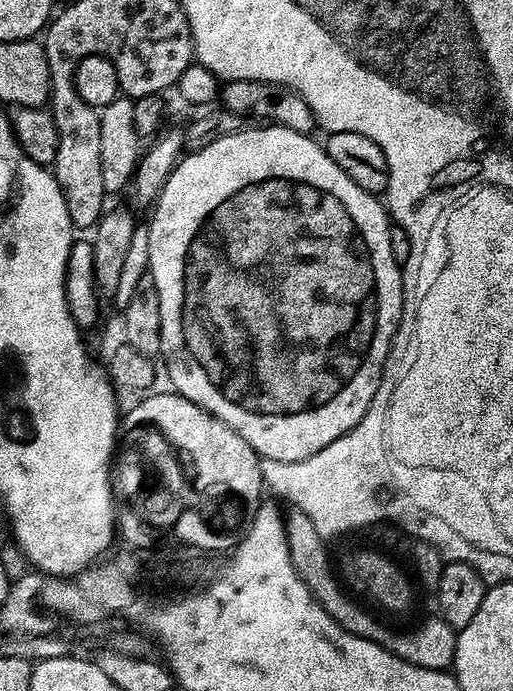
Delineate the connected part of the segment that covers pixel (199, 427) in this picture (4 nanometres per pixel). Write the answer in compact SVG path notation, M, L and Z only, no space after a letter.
M175 390L167 391L153 391L143 398L137 399L140 401L129 410L128 417L125 420L123 417L123 427L125 424L128 430L135 429L139 420L152 420L152 424L160 424L160 428L164 428L164 432L168 432L168 436L172 436L172 440L176 440L178 448L184 448L184 452L188 452L188 456L192 456L192 464L196 464L196 472L200 472L199 487L201 489L212 484L216 484L216 488L236 488L236 492L240 492L240 501L245 505L259 505L262 500L260 491L264 492L266 487L260 469L261 457L256 455L250 442L246 442L246 438L242 438L242 434L238 434L233 428L226 426L226 422L222 422L214 414L210 414L202 406L190 402L190 398L181 396Z

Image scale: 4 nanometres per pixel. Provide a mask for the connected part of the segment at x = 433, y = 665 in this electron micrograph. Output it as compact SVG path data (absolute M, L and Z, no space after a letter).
M297 510L290 512L289 516L283 517L284 537L288 543L294 570L300 580L306 582L310 594L314 594L322 610L326 610L326 614L330 614L330 618L334 618L334 622L338 622L342 630L358 638L375 640L383 648L389 648L398 658L414 666L422 666L426 670L448 672L455 665L457 629L451 628L443 618L435 618L436 620L426 621L421 628L416 628L413 632L391 632L386 625L380 624L378 617L371 616L358 601L351 600L344 593L343 586L336 581L336 576L332 573L332 564L328 561L327 550L324 549L325 541L321 539L310 518Z

